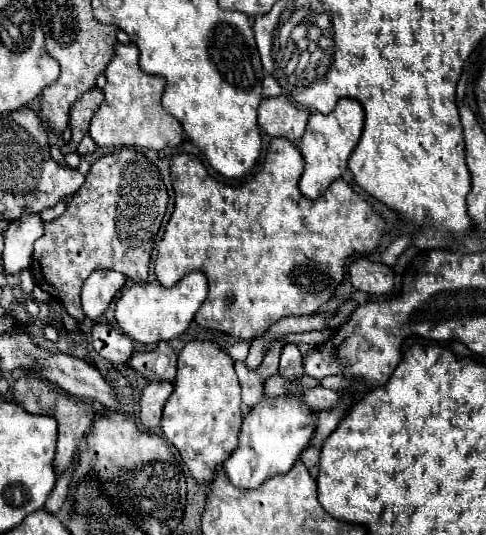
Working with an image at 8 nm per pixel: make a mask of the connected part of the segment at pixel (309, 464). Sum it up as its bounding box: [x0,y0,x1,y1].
[301,446,319,478]

